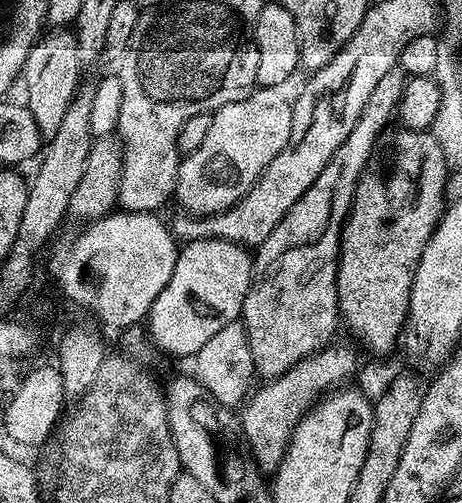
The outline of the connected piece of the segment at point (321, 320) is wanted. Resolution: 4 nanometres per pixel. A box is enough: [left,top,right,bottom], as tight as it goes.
[241,69,405,381]

